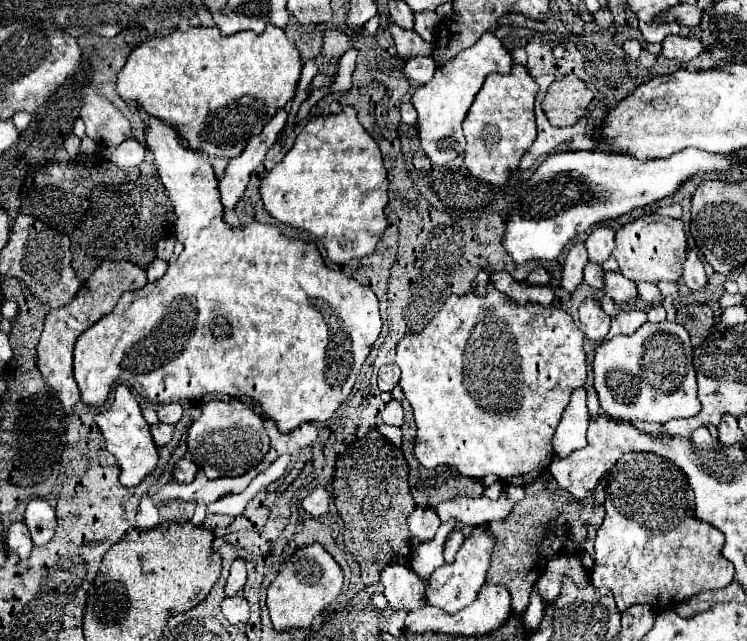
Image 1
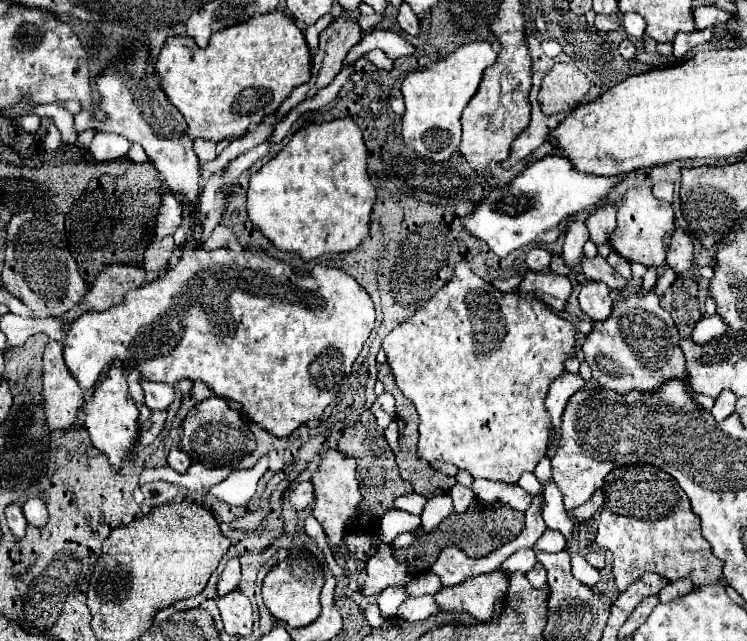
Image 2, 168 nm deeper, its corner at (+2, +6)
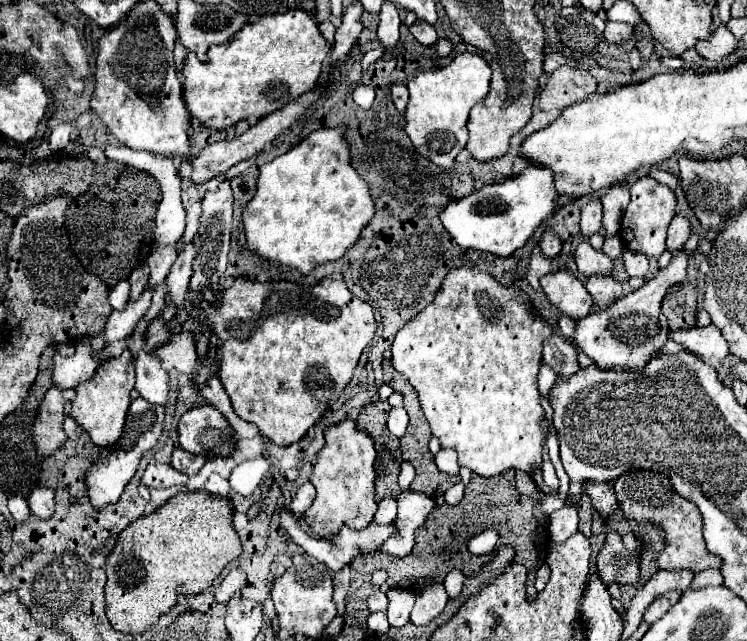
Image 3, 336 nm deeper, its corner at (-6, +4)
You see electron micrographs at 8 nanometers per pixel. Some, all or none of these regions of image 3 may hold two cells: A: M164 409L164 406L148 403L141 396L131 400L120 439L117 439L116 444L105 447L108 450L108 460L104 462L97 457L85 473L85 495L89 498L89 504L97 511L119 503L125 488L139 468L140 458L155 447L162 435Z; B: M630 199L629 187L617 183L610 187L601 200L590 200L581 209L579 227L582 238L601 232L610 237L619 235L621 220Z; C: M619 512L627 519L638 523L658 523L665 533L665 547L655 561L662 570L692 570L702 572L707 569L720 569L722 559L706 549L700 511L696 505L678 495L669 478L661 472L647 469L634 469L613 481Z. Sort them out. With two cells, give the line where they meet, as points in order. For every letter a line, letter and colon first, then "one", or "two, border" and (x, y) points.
A: one
B: two, border (601, 200), (602, 216), (602, 231)
C: one

